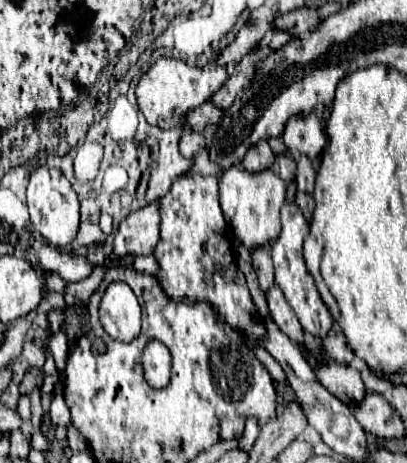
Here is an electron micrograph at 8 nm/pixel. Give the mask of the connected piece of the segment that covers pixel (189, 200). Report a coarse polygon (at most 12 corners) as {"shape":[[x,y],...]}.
{"shape":[[217,177],[161,197],[159,283],[261,341]]}

